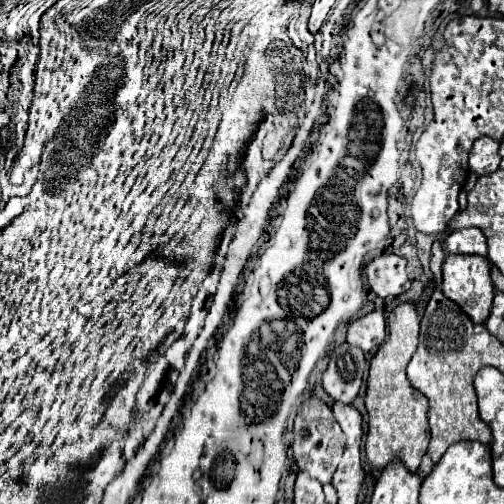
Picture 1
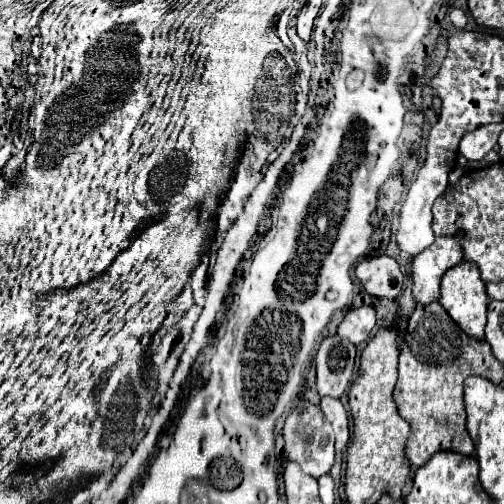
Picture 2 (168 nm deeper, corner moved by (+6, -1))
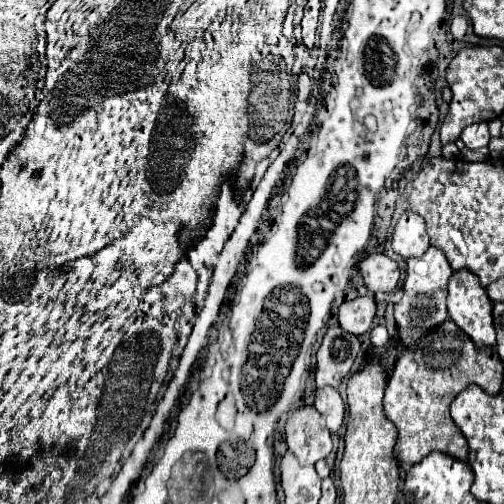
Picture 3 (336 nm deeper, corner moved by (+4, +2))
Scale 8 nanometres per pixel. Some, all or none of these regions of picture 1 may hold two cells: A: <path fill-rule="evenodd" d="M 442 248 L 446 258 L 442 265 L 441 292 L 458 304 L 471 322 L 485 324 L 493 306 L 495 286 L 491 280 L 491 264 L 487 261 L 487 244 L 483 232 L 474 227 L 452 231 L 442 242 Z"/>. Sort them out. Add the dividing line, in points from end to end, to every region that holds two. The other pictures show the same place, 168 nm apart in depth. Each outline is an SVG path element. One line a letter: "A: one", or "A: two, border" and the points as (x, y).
A: two, border (446, 257), (453, 254), (479, 254), (486, 257)

